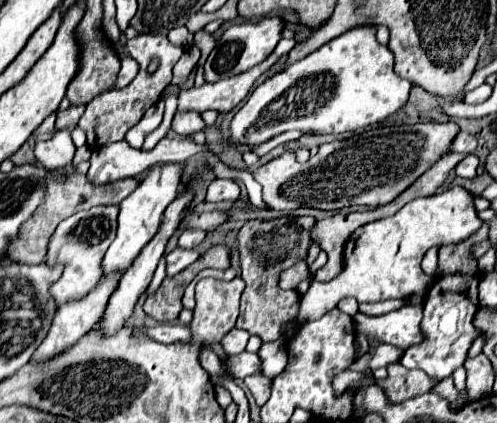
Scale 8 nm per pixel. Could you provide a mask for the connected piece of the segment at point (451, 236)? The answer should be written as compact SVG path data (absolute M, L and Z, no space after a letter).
M451 187L439 195L409 201L395 215L359 227L345 245L343 271L327 283L313 281L301 299L299 323L315 321L337 307L343 297L355 297L359 303L375 303L385 299L405 299L413 293L425 295L433 279L423 273L421 259L433 245L459 243L481 227L481 219L473 207L473 195L463 187Z

